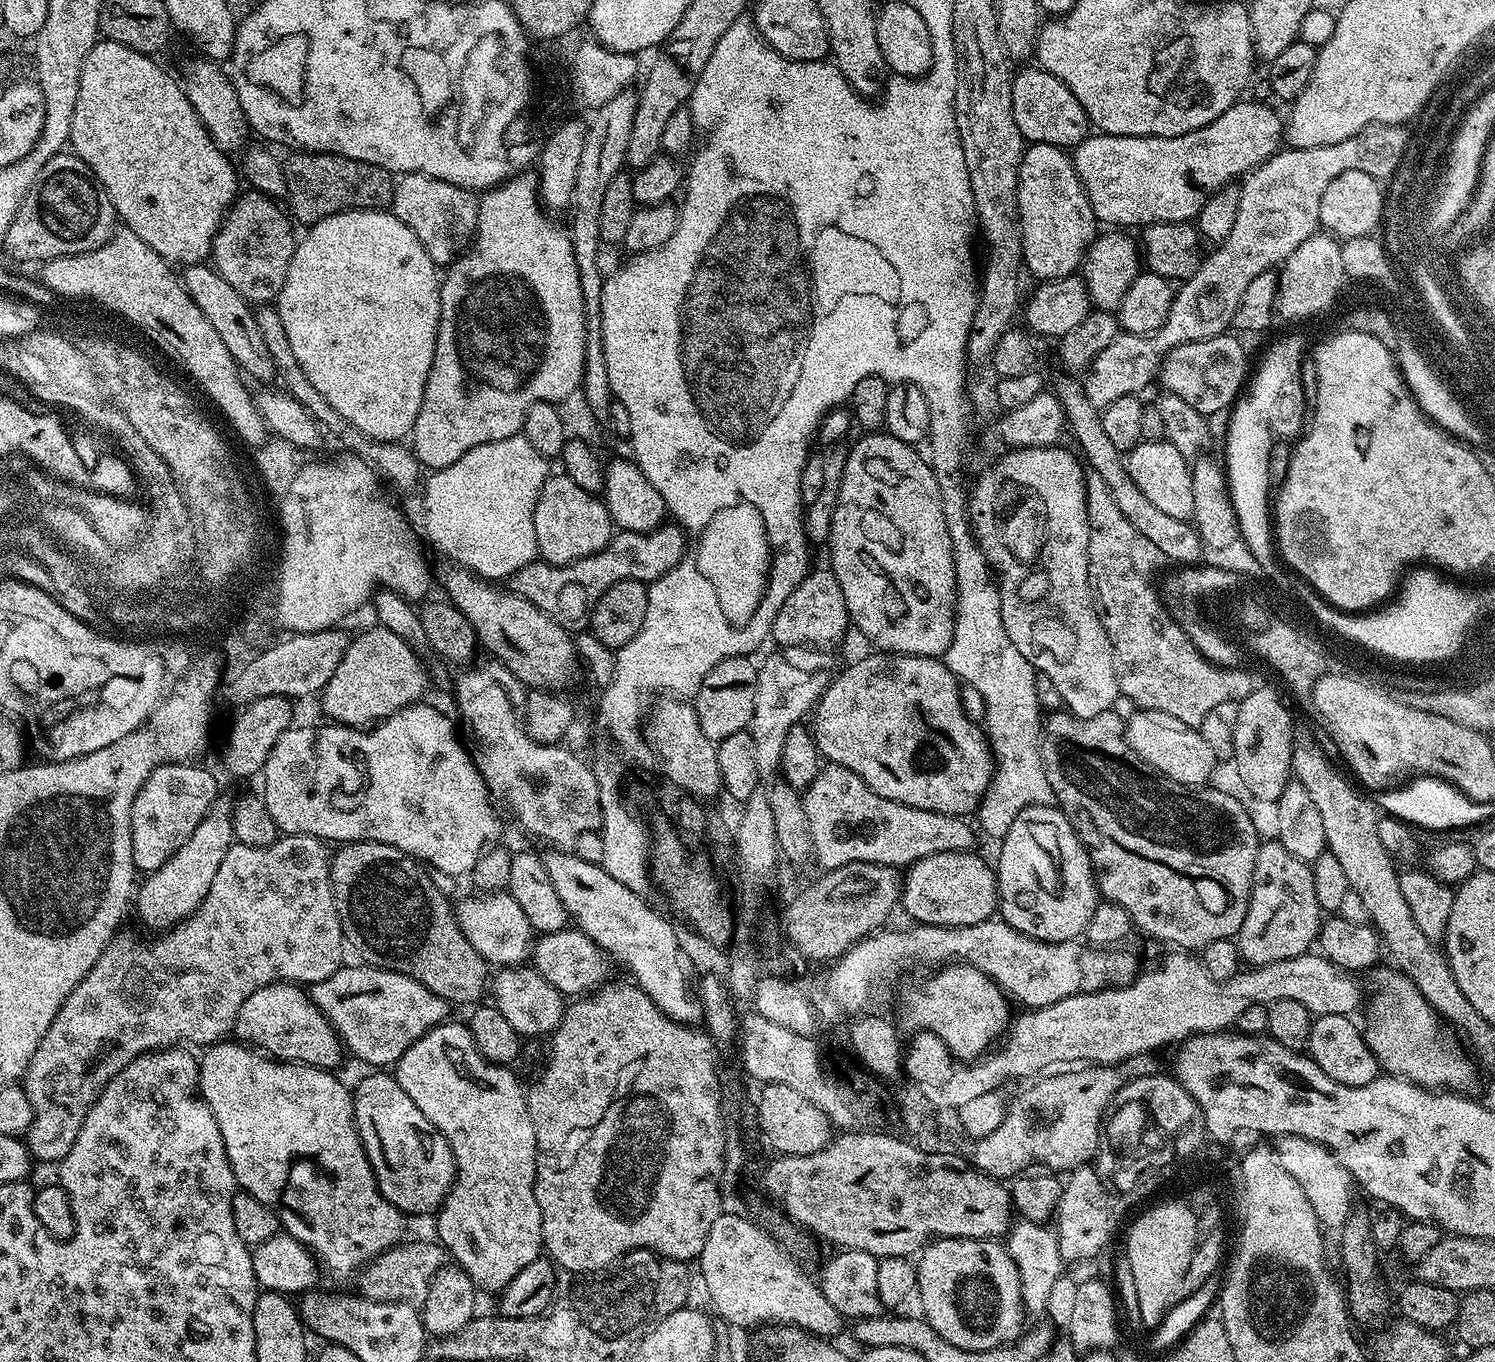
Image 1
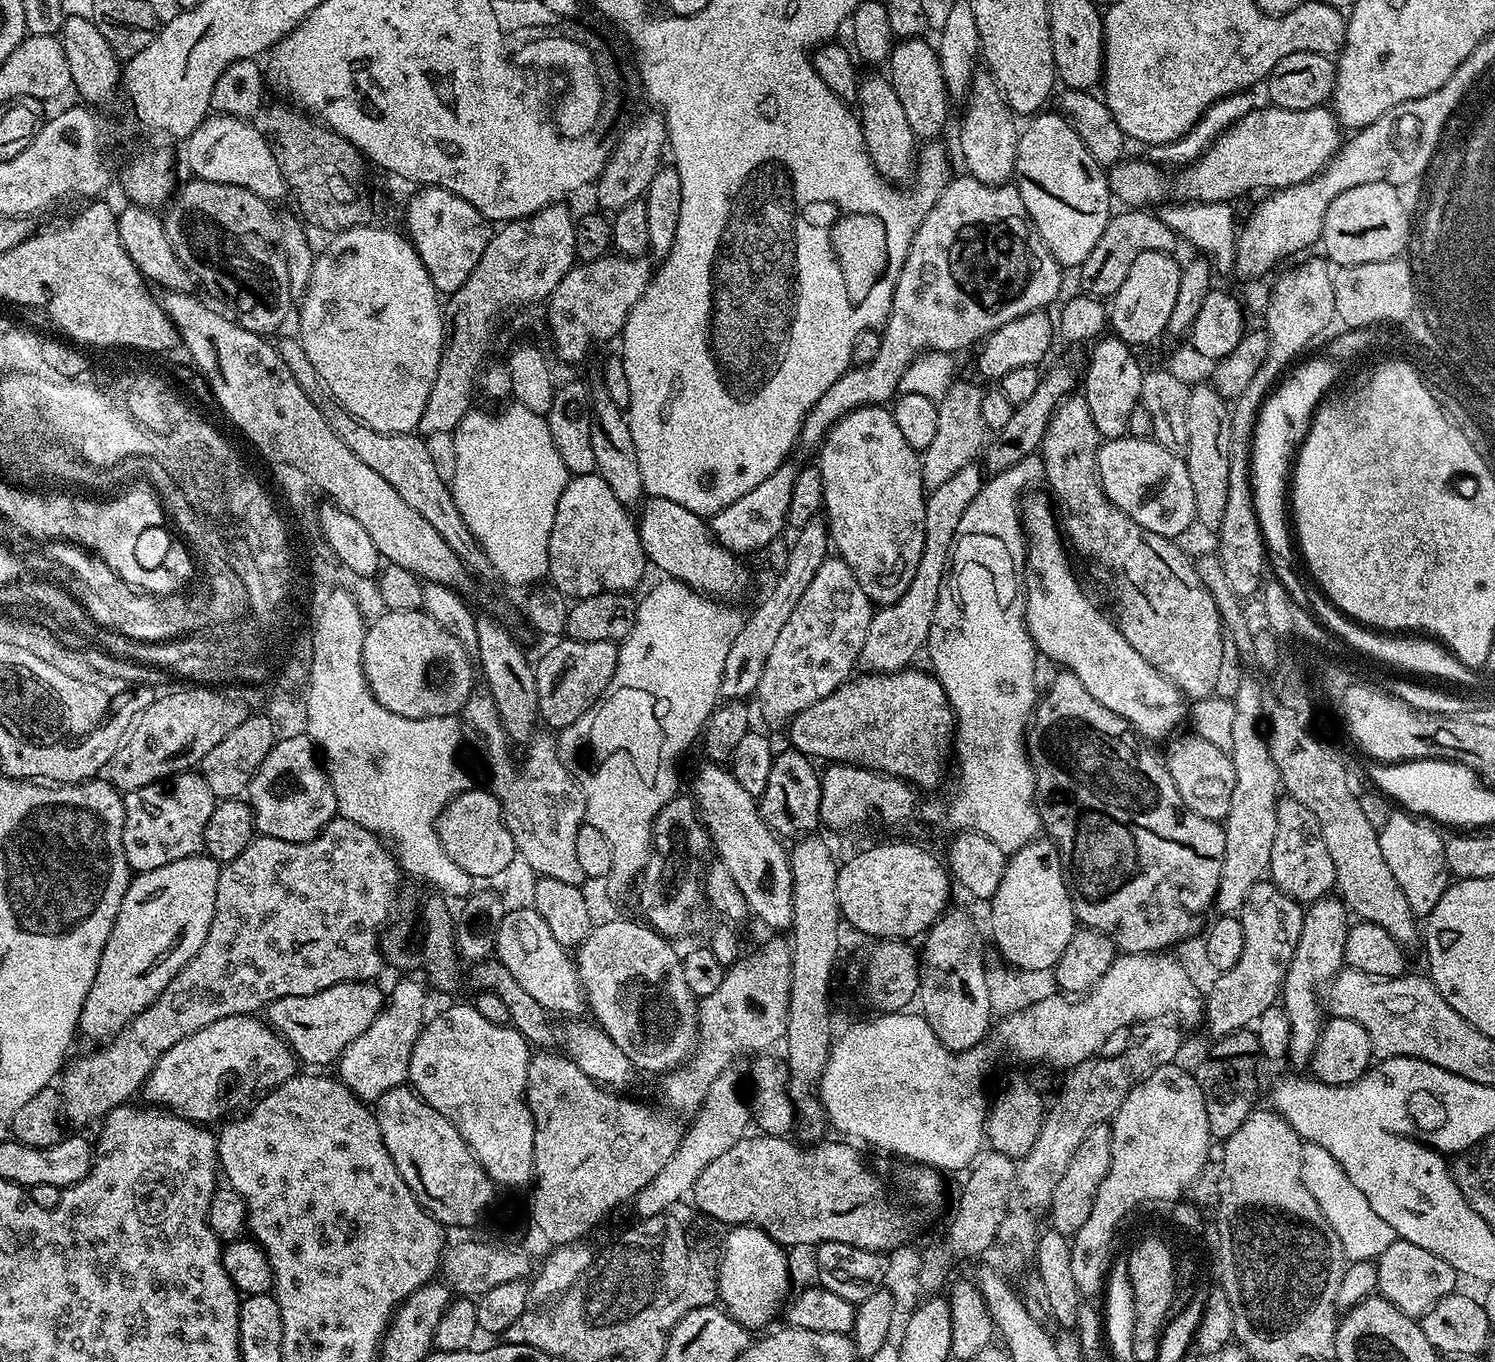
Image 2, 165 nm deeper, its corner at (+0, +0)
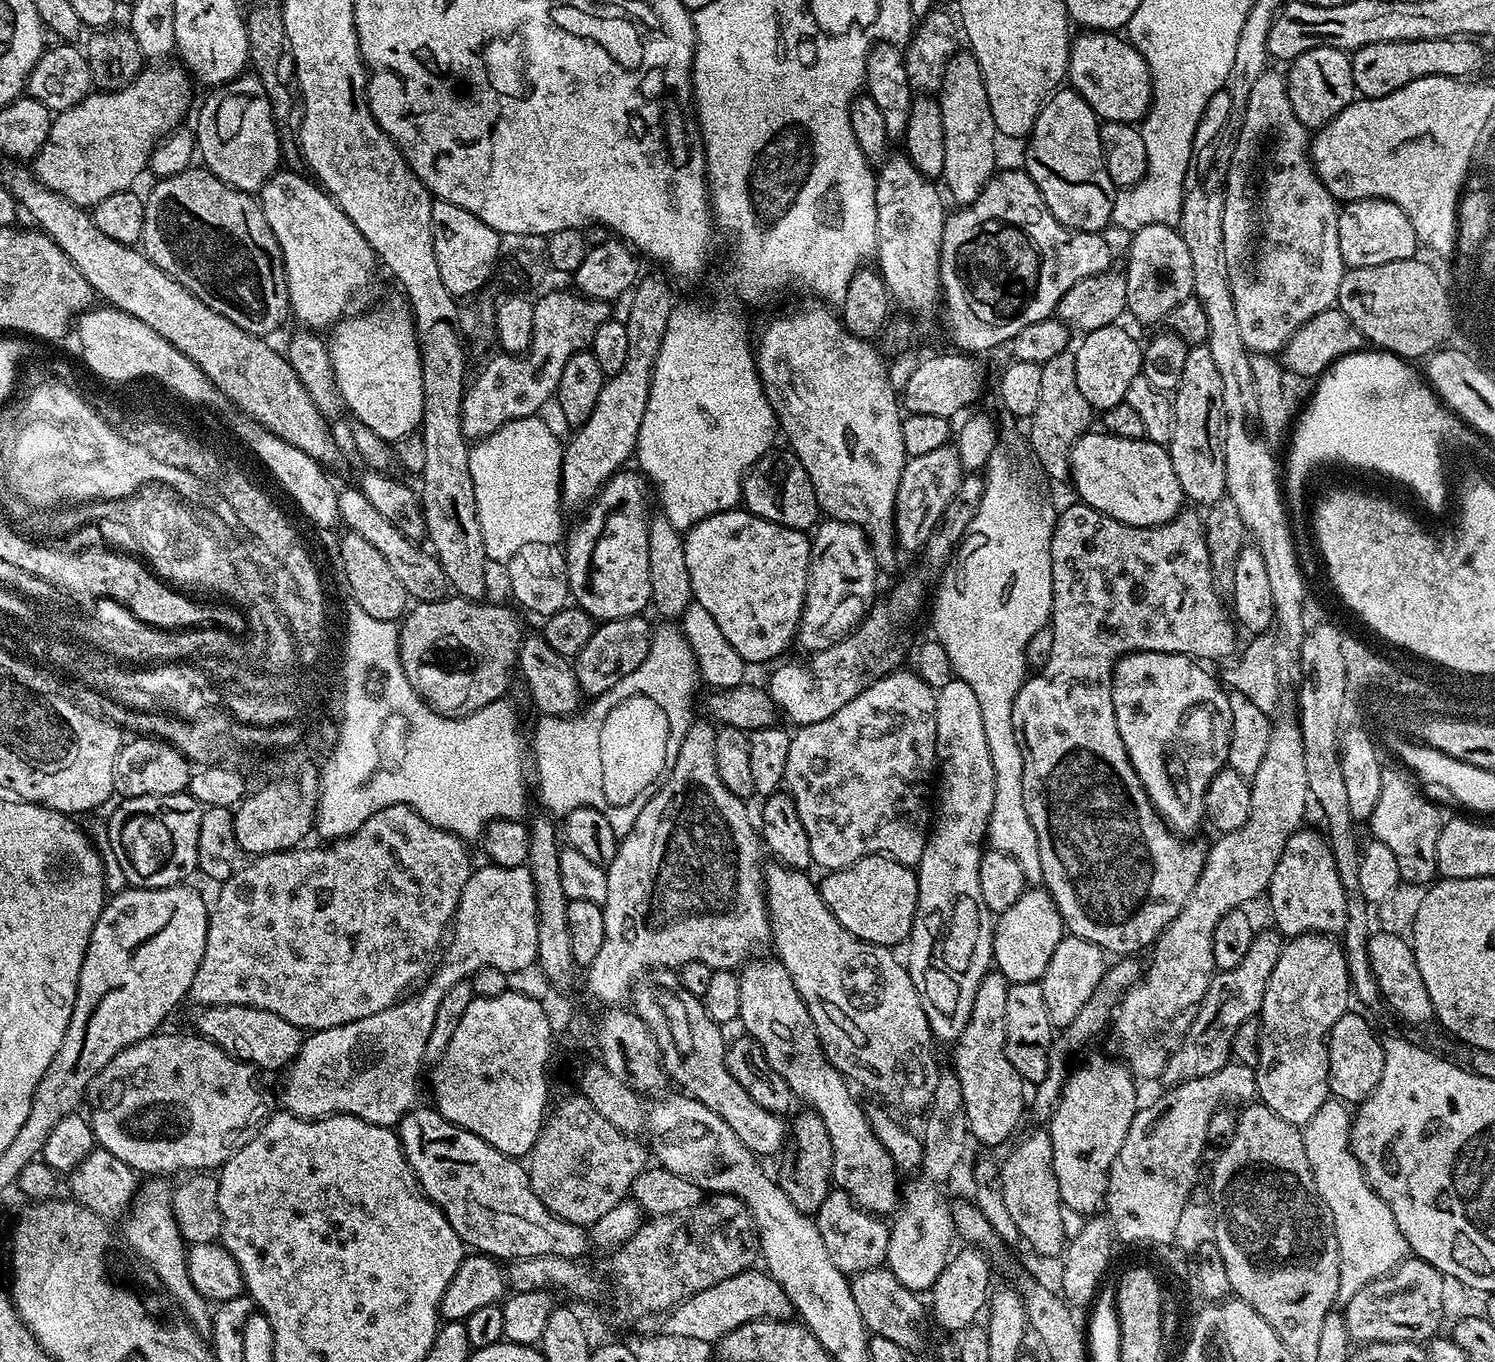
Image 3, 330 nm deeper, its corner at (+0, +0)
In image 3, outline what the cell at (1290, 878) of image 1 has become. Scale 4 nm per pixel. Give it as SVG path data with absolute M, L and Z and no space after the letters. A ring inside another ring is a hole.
M1257 931L1256 937L1250 942L1250 951L1242 962L1225 972L1217 971L1212 977L1206 998L1202 998L1194 1022L1190 1022L1190 1030L1186 1030L1186 1038L1182 1038L1178 1050L1174 1050L1170 1054L1170 1062L1166 1062L1166 1070L1159 1079L1161 1085L1171 1086L1194 1078L1206 1078L1229 1064L1234 1034L1238 1034L1238 1026L1242 1026L1242 1022L1253 1019L1259 1013L1262 998L1266 994L1266 982L1270 982L1270 974L1274 974L1274 966L1284 945L1285 941L1279 932Z

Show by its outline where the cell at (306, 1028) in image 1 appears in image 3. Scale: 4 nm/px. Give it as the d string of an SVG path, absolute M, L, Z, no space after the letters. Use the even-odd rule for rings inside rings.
M153 1034L147 1036L144 1040L139 1040L137 1044L132 1044L125 1048L124 1051L111 1060L109 1064L102 1069L92 1081L92 1085L88 1087L86 1093L86 1104L92 1107L92 1116L90 1115L90 1123L92 1125L92 1135L95 1143L99 1147L110 1150L110 1154L114 1154L114 1158L122 1158L122 1162L126 1162L131 1168L135 1168L140 1174L168 1174L164 1172L184 1172L180 1174L192 1174L197 1170L216 1170L219 1169L234 1154L238 1154L238 1150L242 1150L242 1146L246 1146L246 1142L250 1142L256 1137L261 1124L264 1123L269 1115L270 1107L264 1101L264 1092L260 1089L260 1080L257 1069L253 1065L237 1060L235 1056L224 1052L212 1040L205 1040L199 1034L191 1034L192 1036L160 1036L161 1034Z

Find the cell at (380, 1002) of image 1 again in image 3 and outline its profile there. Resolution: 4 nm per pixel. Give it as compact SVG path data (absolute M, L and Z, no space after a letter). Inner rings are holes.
M231 1004L200 1008L198 1014L200 1017L196 1020L195 1031L199 1035L205 1040L214 1041L220 1049L235 1056L237 1060L245 1061L260 1070L263 1068L287 1069L304 1044L305 1033L290 1022L286 1022L286 1018L270 1010L251 1008L248 1004Z

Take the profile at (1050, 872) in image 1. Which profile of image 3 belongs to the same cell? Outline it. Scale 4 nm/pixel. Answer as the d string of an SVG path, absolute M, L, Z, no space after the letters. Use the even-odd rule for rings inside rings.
M1026 890L1010 906L1010 910L999 913L994 924L992 934L992 958L995 971L1001 972L1008 979L1009 985L1021 984L1022 982L1037 983L1046 970L1046 962L1050 962L1050 954L1054 954L1054 946L1066 934L1064 920L1060 917L1060 911L1052 896L1046 890Z

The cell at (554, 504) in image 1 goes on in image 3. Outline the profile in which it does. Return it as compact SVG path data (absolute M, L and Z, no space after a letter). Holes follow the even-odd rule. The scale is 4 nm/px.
M621 470L611 476L591 505L594 515L604 516L604 533L596 548L584 548L583 534L572 527L567 529L566 543L562 548L568 567L571 599L575 607L586 610L596 622L639 616L645 611L643 608L647 609L652 603L648 545L650 516L644 513L645 481L639 471L628 471Z

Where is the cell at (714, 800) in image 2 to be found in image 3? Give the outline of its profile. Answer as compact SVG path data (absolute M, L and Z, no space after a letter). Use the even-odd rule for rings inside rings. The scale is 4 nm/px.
M772 862L769 868L767 865L763 869L763 873L764 897L772 927L770 944L776 947L775 959L786 966L802 1002L806 1002L806 1010L810 1010L810 1018L824 1048L824 1057L841 1076L852 1082L857 1080L862 1087L877 1092L881 1101L897 1104L908 1112L927 1109L932 1103L938 1075L936 1060L932 1057L934 1037L907 967L896 961L891 947L860 940L843 928L838 918L830 914L820 896L817 881L812 881L807 871Z

